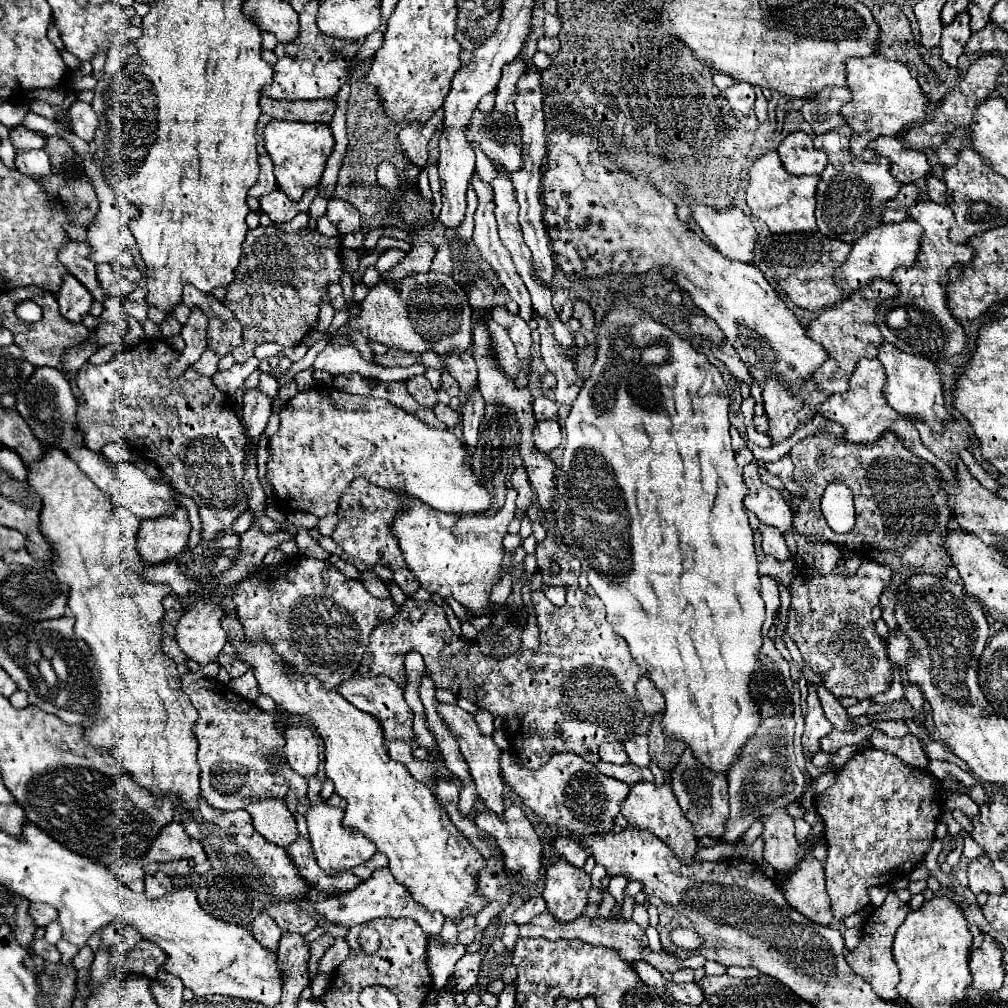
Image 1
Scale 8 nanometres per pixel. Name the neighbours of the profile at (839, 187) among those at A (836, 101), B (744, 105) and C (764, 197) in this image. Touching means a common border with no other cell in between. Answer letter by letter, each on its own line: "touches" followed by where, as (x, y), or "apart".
A: touches (830, 129)
B: apart
C: touches (816, 204)

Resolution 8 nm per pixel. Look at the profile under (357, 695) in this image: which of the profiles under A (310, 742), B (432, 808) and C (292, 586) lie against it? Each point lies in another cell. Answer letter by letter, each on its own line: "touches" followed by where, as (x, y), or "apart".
A: apart
B: touches (363, 711)
C: touches (346, 679)

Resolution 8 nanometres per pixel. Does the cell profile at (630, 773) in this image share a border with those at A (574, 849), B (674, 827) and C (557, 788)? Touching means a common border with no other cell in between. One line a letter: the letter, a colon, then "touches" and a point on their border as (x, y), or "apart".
A: apart
B: touches (641, 780)
C: touches (610, 775)

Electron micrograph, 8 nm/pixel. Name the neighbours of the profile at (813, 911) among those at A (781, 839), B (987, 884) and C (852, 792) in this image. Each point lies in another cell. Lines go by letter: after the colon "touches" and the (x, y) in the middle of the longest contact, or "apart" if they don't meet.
A: touches (797, 864)
B: apart
C: touches (827, 891)

